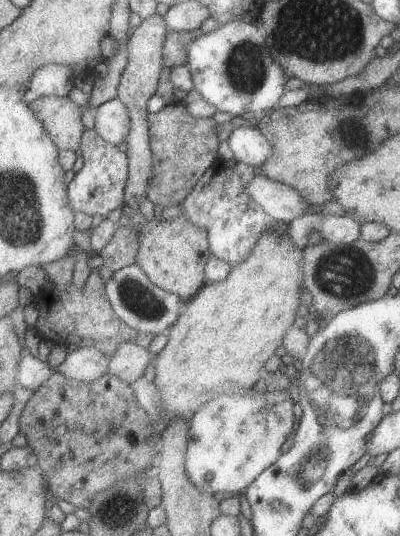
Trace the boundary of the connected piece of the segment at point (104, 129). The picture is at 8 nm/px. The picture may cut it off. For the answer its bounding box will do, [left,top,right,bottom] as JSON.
[94,98,129,145]

